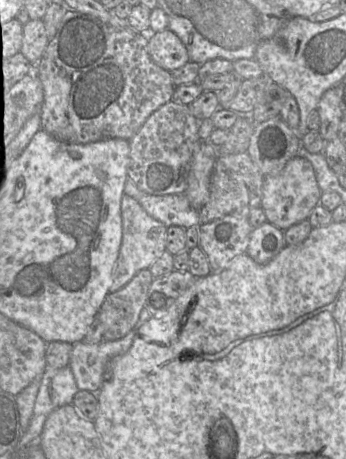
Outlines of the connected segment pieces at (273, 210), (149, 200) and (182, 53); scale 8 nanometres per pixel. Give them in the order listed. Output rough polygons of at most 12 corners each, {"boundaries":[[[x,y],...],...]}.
{"boundaries":[[[294,157],[264,177],[266,222],[308,220],[321,194],[311,163]],[[127,178],[124,194],[166,228],[200,225],[184,193],[150,195]],[[169,29],[148,39],[147,52],[168,72],[190,62]]]}

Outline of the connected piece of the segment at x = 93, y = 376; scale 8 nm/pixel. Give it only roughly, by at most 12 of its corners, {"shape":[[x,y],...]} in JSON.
{"shape":[[137,329],[114,341],[73,344],[69,367],[79,390],[97,393],[105,366],[125,353]]}

